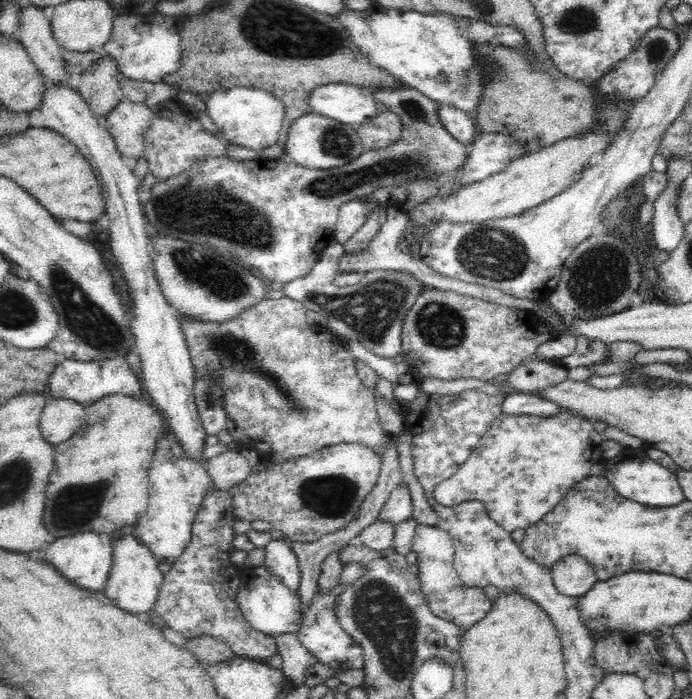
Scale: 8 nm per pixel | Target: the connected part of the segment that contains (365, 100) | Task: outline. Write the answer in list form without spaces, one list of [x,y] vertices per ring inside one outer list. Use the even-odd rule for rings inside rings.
[[[326,83],[312,90],[308,105],[313,113],[335,121],[364,124],[380,114],[372,94],[372,90],[350,83]]]

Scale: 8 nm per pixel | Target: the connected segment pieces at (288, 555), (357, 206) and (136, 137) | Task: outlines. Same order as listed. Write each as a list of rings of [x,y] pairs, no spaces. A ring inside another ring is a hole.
[[[284,538],[272,539],[265,546],[263,565],[287,585],[290,590],[298,590],[301,581],[299,562],[289,543]]]
[[[355,199],[342,204],[334,229],[334,241],[344,245],[367,220],[369,211],[363,199]]]
[[[124,99],[102,119],[122,157],[143,158],[145,134],[154,115],[153,109]]]

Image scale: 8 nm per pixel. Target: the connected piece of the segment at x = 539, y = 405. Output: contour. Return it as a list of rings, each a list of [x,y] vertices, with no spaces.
[[[510,391],[501,404],[500,412],[501,414],[527,414],[548,418],[558,414],[562,409],[564,408],[559,404],[538,395]]]

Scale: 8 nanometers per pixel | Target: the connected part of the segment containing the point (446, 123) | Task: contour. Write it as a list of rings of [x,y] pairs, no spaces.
[[[438,104],[440,124],[458,141],[470,145],[478,136],[474,114],[450,105]]]

